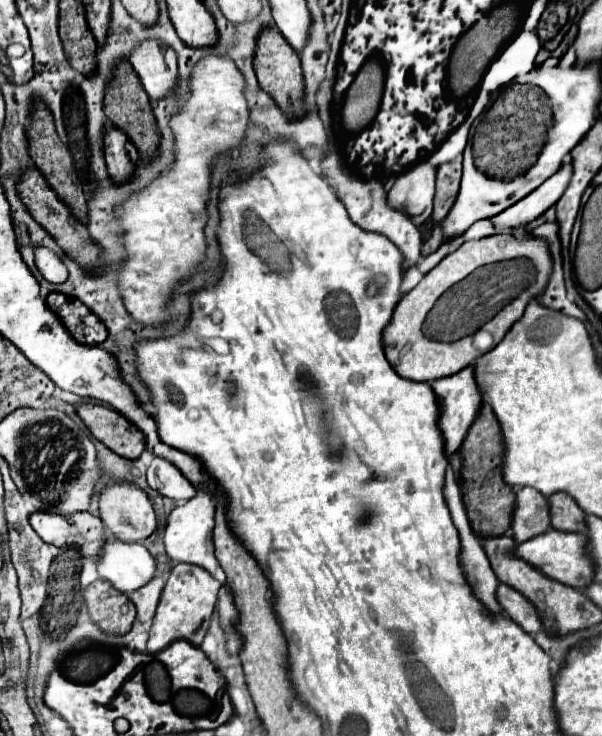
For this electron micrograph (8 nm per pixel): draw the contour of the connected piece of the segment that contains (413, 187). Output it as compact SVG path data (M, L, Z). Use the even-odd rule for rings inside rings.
M430 160L416 162L394 178L394 184L388 192L388 200L394 208L406 210L406 214L416 224L422 224L432 214L434 180L436 166L432 166Z

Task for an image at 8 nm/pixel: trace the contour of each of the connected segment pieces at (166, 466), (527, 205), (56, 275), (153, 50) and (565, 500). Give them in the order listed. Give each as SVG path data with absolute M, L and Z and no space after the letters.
M154 458L148 468L148 486L172 500L190 500L196 496L196 488L188 482L188 478L168 460Z
M572 162L562 164L562 168L556 174L552 174L552 178L548 178L548 182L544 182L544 186L538 186L528 198L522 198L520 202L512 204L508 210L496 214L492 218L494 226L514 228L516 224L528 224L530 220L538 218L552 204L556 204L560 200L570 178L572 178Z
M38 248L36 250L36 266L38 266L38 270L40 270L40 274L44 276L44 278L48 278L48 282L54 282L54 284L60 284L60 282L64 282L66 280L66 266L62 266L60 264L60 258L52 252L50 254L50 250L42 250L42 248Z
M150 40L140 44L132 52L130 64L152 100L164 98L178 86L176 54L162 42Z
M556 492L548 498L552 528L562 532L586 532L586 514L576 500L566 492Z

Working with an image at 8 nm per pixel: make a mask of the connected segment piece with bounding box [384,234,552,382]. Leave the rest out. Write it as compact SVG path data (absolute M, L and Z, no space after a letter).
M492 234L492 236L480 238L480 240L470 240L470 242L464 242L456 252L448 254L436 268L432 268L414 290L404 294L402 302L394 310L394 318L390 320L390 324L384 330L384 352L386 352L388 362L392 364L392 368L408 380L434 382L448 374L460 372L462 368L470 366L476 358L480 358L482 352L472 346L472 336L464 336L458 342L434 342L434 340L426 338L422 332L424 320L426 320L428 312L432 310L432 306L436 304L436 300L440 298L440 294L444 294L458 280L466 278L478 266L500 262L500 260L522 258L522 256L530 258L536 264L538 276L536 276L536 282L528 290L524 290L516 300L512 300L504 310L500 310L490 322L486 322L486 330L494 336L494 344L498 344L506 336L506 332L512 328L512 324L522 318L528 302L540 296L540 290L544 290L544 286L548 284L548 280L552 276L550 248L548 248L548 242L540 236L528 234L524 240L518 240L514 234Z

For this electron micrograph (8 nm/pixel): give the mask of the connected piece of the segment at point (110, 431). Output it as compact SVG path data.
M82 402L76 408L82 422L88 426L88 430L104 442L110 450L124 458L138 458L144 450L144 434L120 412L104 406L104 404L92 404Z

